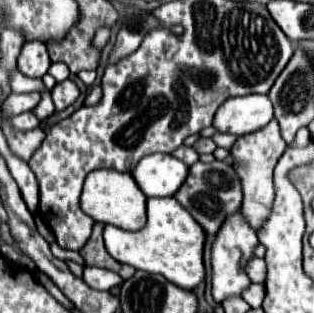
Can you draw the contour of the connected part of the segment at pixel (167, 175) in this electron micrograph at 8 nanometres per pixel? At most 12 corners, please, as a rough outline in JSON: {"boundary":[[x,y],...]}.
{"boundary":[[150,154],[132,170],[148,198],[174,196],[188,166]]}

